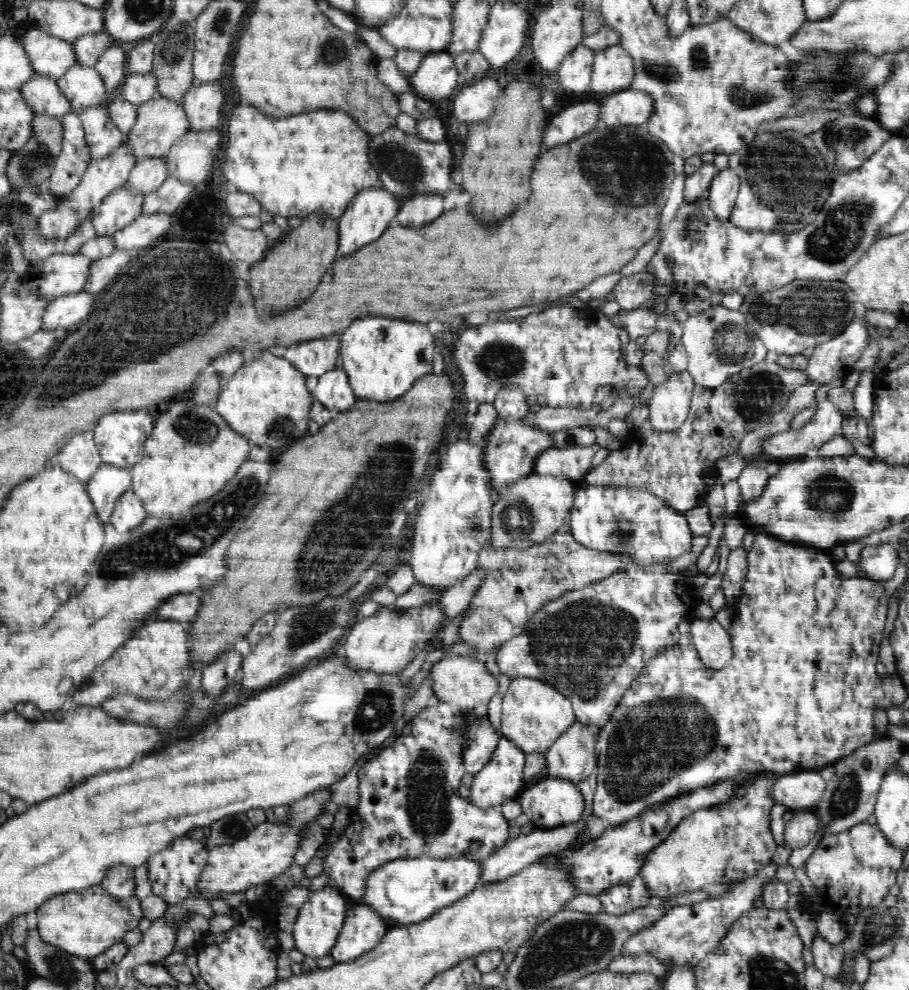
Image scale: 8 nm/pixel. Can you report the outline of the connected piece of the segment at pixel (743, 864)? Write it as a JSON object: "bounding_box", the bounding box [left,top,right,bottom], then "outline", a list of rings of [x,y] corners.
{"bounding_box":[638,778,778,900],"outline":[[[758,778],[744,798],[700,807],[682,818],[664,842],[647,854],[638,872],[649,896],[665,900],[706,884],[731,883],[772,863],[778,846],[770,832],[772,788],[772,778]]]}

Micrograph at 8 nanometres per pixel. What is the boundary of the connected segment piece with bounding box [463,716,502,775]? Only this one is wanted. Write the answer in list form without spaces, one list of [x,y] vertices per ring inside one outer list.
[[[486,716],[480,723],[478,721],[466,730],[468,746],[464,750],[463,763],[468,774],[479,773],[492,758],[497,742],[502,736],[493,728]]]

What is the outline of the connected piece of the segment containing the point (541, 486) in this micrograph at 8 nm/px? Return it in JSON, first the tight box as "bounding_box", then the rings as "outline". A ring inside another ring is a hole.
{"bounding_box":[490,472,579,547],"outline":[[[533,472],[526,478],[512,483],[492,506],[492,522],[490,541],[496,547],[530,547],[533,543],[543,543],[548,536],[556,534],[560,526],[564,526],[570,514],[579,485],[571,479],[558,476],[540,476]]]}

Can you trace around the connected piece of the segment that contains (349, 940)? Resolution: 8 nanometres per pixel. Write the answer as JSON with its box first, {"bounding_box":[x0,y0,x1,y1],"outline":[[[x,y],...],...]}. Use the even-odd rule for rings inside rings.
{"bounding_box":[331,903,390,963],"outline":[[[351,903],[345,911],[344,926],[331,950],[336,963],[347,963],[375,949],[390,927],[366,904]]]}

